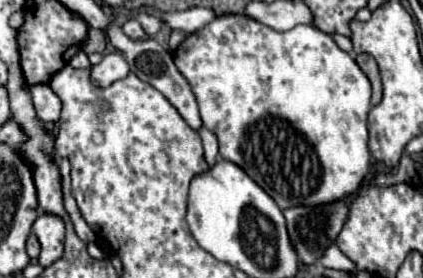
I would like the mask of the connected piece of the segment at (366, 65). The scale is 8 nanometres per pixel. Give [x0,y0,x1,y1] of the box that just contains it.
[355,53,381,105]

